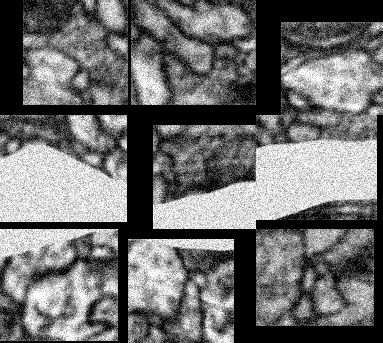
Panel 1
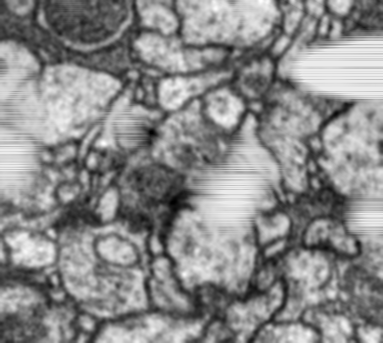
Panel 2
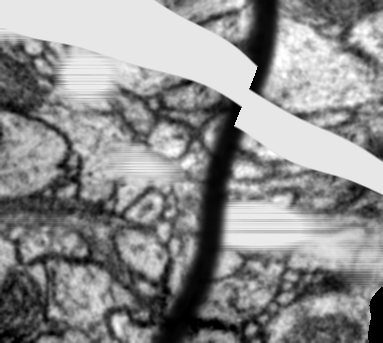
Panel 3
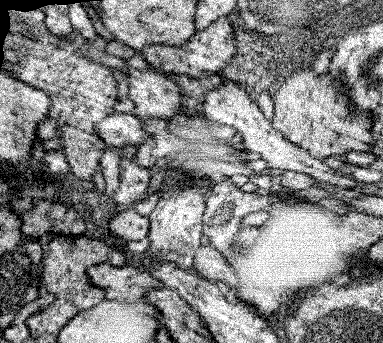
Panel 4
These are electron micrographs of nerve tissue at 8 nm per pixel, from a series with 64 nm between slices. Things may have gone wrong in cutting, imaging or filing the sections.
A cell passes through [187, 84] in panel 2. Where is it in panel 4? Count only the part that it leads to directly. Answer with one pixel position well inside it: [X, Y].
[234, 107]

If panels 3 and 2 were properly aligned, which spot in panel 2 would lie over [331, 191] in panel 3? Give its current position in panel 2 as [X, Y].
[35, 191]

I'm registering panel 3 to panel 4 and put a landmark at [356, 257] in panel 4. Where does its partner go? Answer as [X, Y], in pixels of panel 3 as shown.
[337, 265]

